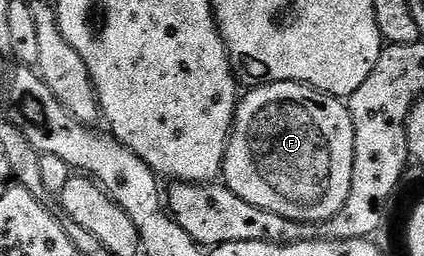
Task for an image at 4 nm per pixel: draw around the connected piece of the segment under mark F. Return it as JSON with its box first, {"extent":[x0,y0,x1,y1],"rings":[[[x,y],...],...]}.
{"extent":[222,82,355,224],"rings":[[[269,82],[259,84],[256,90],[251,90],[247,95],[238,99],[235,107],[235,119],[231,125],[231,135],[227,141],[227,151],[223,157],[222,181],[227,189],[232,190],[241,200],[253,204],[257,208],[265,208],[265,212],[273,212],[277,216],[285,216],[285,220],[314,224],[316,222],[328,222],[349,200],[349,188],[353,180],[353,144],[355,143],[355,129],[351,114],[347,110],[346,101],[335,98],[331,94],[322,94],[312,86],[303,86],[299,82]]]}

